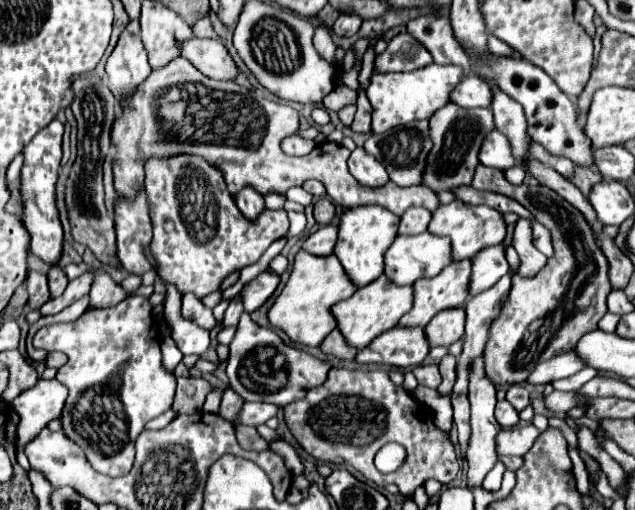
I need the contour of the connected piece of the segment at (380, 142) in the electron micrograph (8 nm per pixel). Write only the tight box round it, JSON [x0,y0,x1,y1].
[364,121,432,187]

